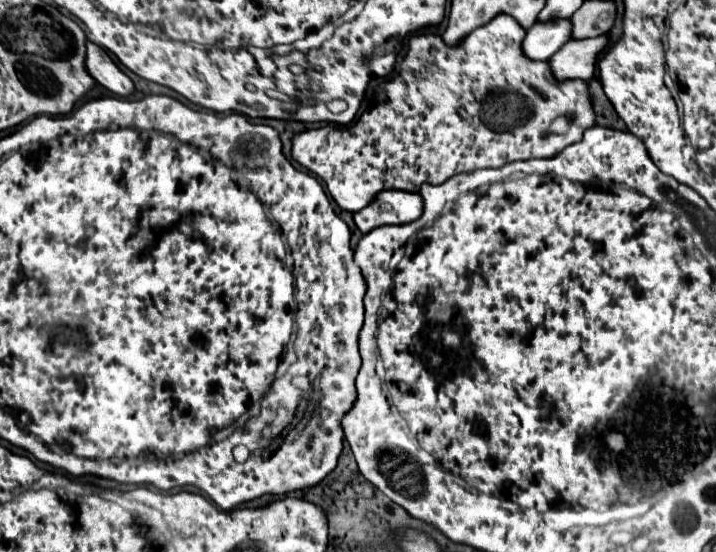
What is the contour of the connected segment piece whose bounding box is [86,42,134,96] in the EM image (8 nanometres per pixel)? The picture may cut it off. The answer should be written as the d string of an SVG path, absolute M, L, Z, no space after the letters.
M88 42L86 48L88 48L88 52L86 52L88 74L98 84L108 88L110 92L114 92L118 96L130 96L134 92L132 80L112 62L112 58L106 54L106 50L96 46L94 42Z

